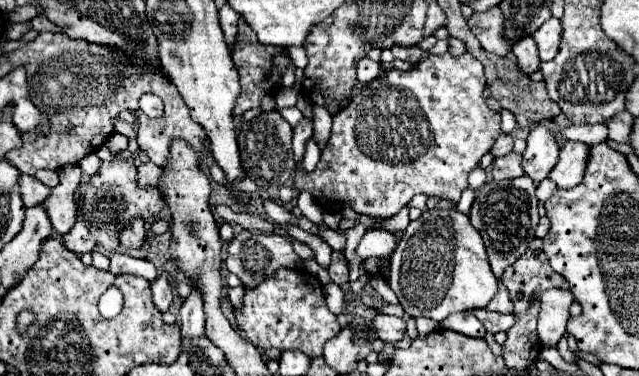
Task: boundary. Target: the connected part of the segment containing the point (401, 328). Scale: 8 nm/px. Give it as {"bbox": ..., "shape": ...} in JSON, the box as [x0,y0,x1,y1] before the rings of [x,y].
{"bbox":[372,316,406,342],"shape":[[[374,316],[372,318],[372,328],[376,332],[376,338],[384,342],[398,342],[406,334],[406,322],[396,316]]]}

